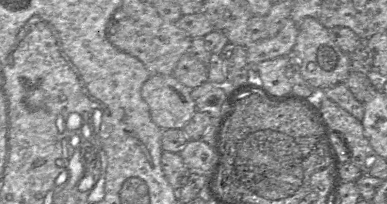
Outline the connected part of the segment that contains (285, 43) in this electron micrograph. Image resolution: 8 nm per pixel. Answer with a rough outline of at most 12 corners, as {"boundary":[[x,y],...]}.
{"boundary":[[289,17],[275,36],[250,43],[247,62],[255,76],[261,62],[289,56],[296,24]]}

